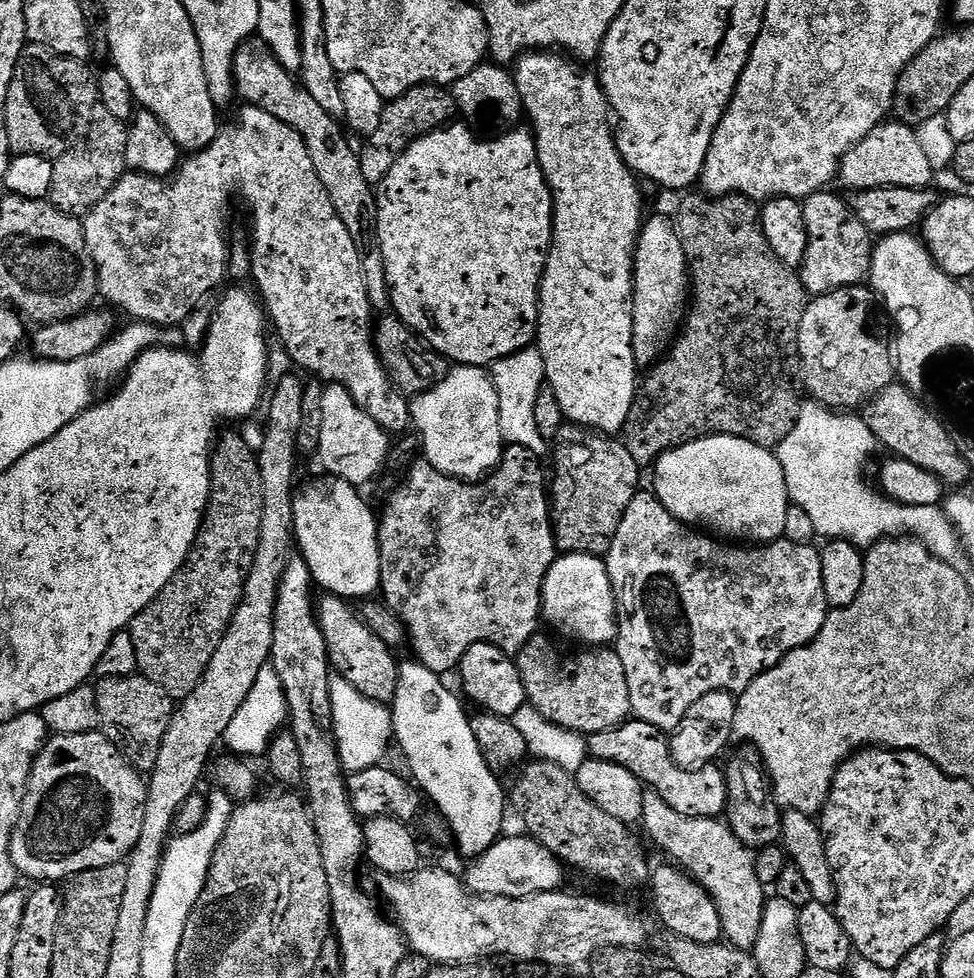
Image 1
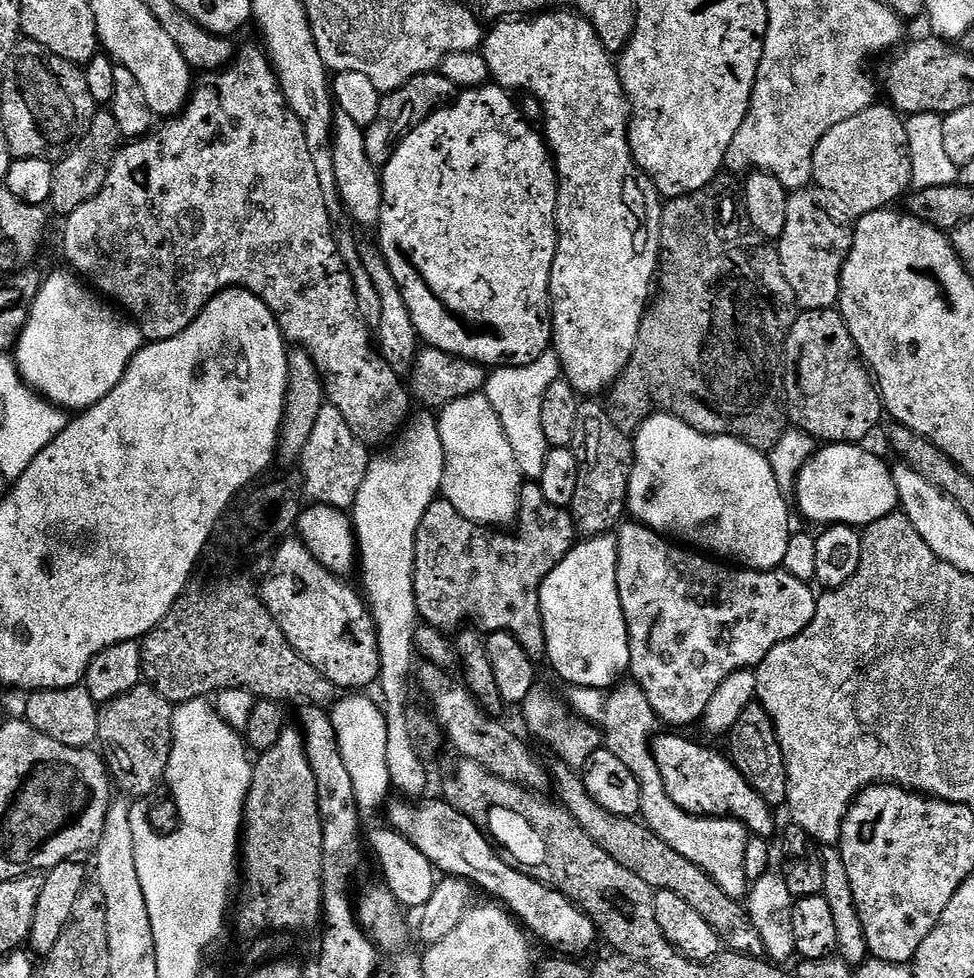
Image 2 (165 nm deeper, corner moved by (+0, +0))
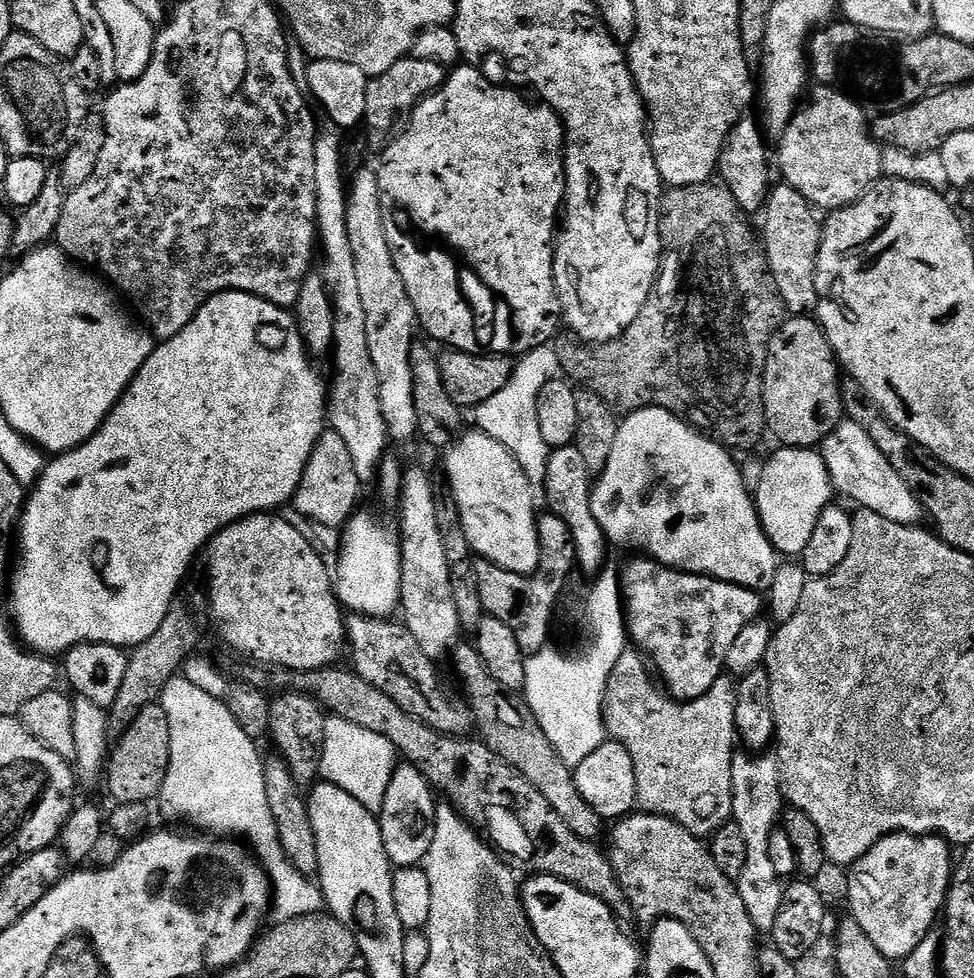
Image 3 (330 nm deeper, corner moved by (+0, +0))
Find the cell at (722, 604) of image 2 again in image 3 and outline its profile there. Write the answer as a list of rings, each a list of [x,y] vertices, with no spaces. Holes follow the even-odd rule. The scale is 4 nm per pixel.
[[[632,558],[628,565],[625,566],[624,572],[620,576],[620,587],[622,589],[622,603],[626,613],[626,632],[637,649],[650,661],[651,667],[658,673],[659,679],[662,681],[663,687],[669,696],[674,700],[697,700],[706,694],[706,690],[710,690],[710,686],[718,679],[721,679],[726,672],[726,654],[730,654],[730,646],[734,646],[734,642],[738,638],[738,634],[742,634],[742,630],[748,624],[753,624],[756,620],[761,619],[762,613],[765,611],[766,604],[762,599],[761,593],[743,588],[737,584],[731,584],[725,580],[715,580],[712,576],[697,574],[694,572],[680,572],[677,568],[667,568],[664,564],[659,564],[657,560],[651,558]]]

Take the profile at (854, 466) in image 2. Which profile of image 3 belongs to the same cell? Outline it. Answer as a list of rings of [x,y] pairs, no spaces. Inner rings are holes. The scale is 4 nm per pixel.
[[[783,446],[775,450],[769,460],[763,461],[762,482],[754,489],[754,499],[764,532],[777,553],[784,558],[796,558],[806,550],[806,542],[810,542],[822,510],[833,503],[834,489],[819,451]]]

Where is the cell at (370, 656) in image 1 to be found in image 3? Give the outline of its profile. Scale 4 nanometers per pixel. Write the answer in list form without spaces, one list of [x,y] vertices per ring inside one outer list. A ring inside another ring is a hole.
[[[253,514],[250,516],[245,516],[243,520],[237,520],[235,524],[229,524],[227,528],[224,528],[222,531],[217,532],[211,540],[208,541],[206,545],[206,556],[208,552],[208,612],[212,615],[212,624],[216,627],[216,632],[233,648],[236,652],[241,652],[244,656],[249,656],[252,660],[257,660],[260,664],[277,664],[275,667],[280,670],[287,670],[289,672],[318,672],[322,668],[331,668],[337,663],[336,660],[341,655],[342,657],[346,652],[346,612],[342,607],[339,598],[336,597],[336,589],[334,587],[334,576],[330,571],[329,565],[328,568],[324,565],[325,557],[321,555],[317,549],[314,549],[310,546],[310,542],[306,542],[306,538],[298,531],[294,526],[290,526],[290,522],[287,518],[280,514]]]

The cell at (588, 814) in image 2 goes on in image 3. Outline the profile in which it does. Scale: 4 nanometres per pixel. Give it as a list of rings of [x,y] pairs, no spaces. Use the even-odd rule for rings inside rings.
[[[458,642],[454,645],[450,661],[452,660],[452,668],[456,671],[461,686],[464,687],[462,696],[472,709],[475,731],[477,733],[480,731],[479,739],[490,750],[494,750],[494,754],[498,754],[498,758],[507,762],[515,772],[522,774],[526,782],[530,782],[534,790],[538,790],[538,794],[542,794],[542,798],[546,798],[546,802],[554,806],[554,814],[558,814],[558,818],[562,818],[562,822],[566,822],[566,826],[570,826],[570,830],[574,830],[578,838],[599,841],[602,818],[593,810],[590,802],[586,802],[586,798],[578,794],[573,769],[569,768],[566,762],[562,762],[558,750],[550,746],[550,738],[542,734],[542,726],[538,726],[527,703],[506,691],[494,679],[494,674],[486,670],[486,662],[482,662],[482,654],[478,654],[475,643],[464,643]]]

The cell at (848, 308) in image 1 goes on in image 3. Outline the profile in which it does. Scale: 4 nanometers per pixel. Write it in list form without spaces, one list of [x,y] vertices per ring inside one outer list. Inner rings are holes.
[[[811,315],[785,319],[768,347],[764,367],[767,431],[786,448],[815,449],[845,419],[842,369],[819,320]]]

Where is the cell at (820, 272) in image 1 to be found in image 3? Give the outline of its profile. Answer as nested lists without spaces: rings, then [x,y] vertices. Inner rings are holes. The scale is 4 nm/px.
[[[780,182],[769,191],[768,200],[762,209],[764,216],[764,236],[762,232],[762,247],[764,256],[768,259],[768,269],[772,272],[774,282],[778,286],[778,294],[782,298],[785,309],[792,316],[807,316],[815,313],[818,302],[818,286],[816,285],[816,263],[820,253],[820,243],[824,233],[824,225],[817,209],[794,190],[794,186]]]

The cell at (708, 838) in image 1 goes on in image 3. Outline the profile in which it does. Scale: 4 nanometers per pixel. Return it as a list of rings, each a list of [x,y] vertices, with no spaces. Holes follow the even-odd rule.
[[[624,651],[622,658],[618,658],[618,662],[614,665],[614,670],[610,670],[610,678],[606,682],[606,690],[604,691],[604,727],[607,735],[611,737],[615,743],[626,746],[626,750],[634,762],[636,803],[639,811],[652,812],[655,816],[670,818],[674,822],[678,822],[686,830],[693,832],[695,836],[701,838],[711,837],[712,833],[721,828],[723,824],[729,823],[729,821],[732,820],[732,758],[738,748],[736,723],[734,722],[735,701],[736,693],[734,691],[734,684],[733,681],[728,678],[716,680],[714,684],[710,686],[710,690],[706,690],[706,694],[702,694],[697,700],[674,700],[658,683],[657,677],[654,675],[649,661],[645,659],[639,651]]]

